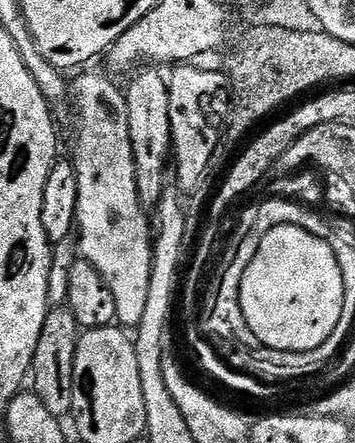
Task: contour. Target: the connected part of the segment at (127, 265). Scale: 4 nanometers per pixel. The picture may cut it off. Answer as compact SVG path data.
M81 75L71 83L71 99L73 95L73 155L71 162L75 173L79 177L79 205L77 206L77 222L75 224L75 234L79 240L80 258L86 259L95 269L99 269L99 277L107 281L107 289L111 289L111 297L115 297L115 313L117 323L125 329L135 329L139 321L143 321L143 312L147 305L147 293L151 290L151 269L153 268L153 245L155 242L151 232L151 219L147 216L147 209L139 201L139 185L135 185L135 157L131 149L131 135L127 129L127 101L125 92L113 79L108 79L105 75Z

